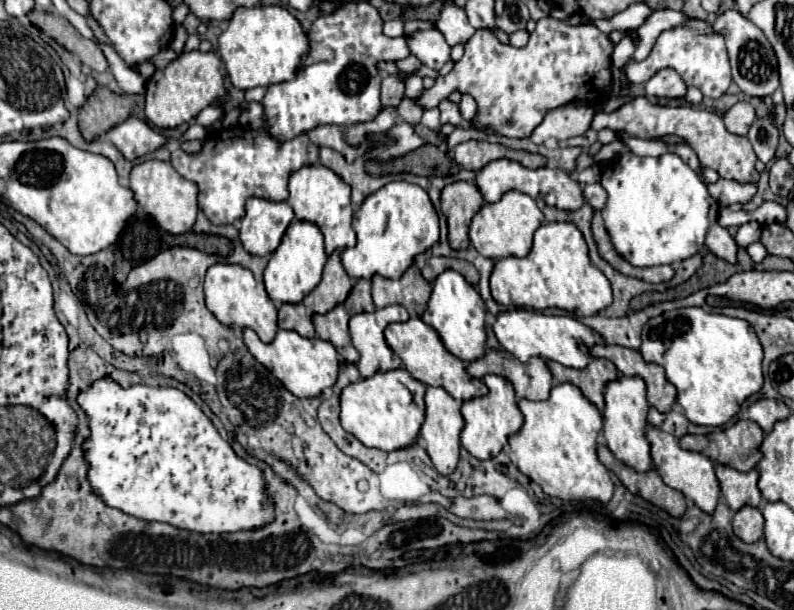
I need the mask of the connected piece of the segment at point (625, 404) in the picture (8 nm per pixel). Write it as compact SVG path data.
M619 375L615 381L607 383L605 409L603 409L603 437L605 437L611 453L625 465L633 467L635 471L649 471L649 467L651 467L649 443L645 443L647 409L649 409L649 403L645 397L645 383L641 377Z

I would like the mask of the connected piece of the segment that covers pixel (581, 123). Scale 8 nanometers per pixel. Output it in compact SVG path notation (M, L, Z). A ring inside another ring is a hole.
M569 103L565 107L557 107L557 111L549 111L541 127L533 131L531 141L541 145L547 137L555 139L569 139L575 135L583 135L595 117L595 109L581 105L581 103Z

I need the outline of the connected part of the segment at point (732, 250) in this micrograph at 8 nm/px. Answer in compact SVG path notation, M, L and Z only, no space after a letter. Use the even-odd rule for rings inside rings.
M713 223L713 225L709 227L709 231L707 231L705 245L707 245L707 249L709 249L713 255L717 255L717 257L721 257L721 259L725 259L725 261L729 261L729 263L737 263L739 245L735 243L735 239L731 237L731 233L729 233L725 227Z

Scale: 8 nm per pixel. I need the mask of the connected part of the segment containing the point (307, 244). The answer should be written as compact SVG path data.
M293 221L281 239L281 245L273 251L265 267L263 281L267 295L277 303L299 303L321 281L321 271L325 261L327 261L327 253L325 253L321 229L309 221Z

